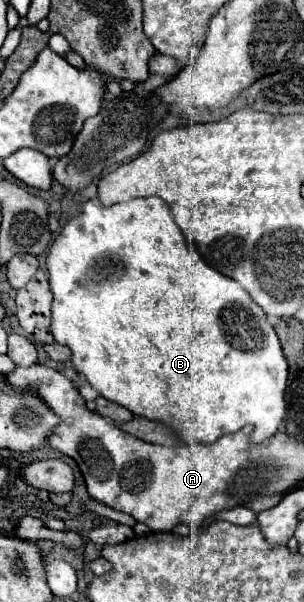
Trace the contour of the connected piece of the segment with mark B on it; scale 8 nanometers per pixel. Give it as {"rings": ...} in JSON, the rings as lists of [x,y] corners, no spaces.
{"rings":[[[134,198],[128,202],[102,206],[100,202],[88,202],[82,212],[74,218],[70,218],[60,234],[54,238],[48,254],[46,254],[46,266],[48,266],[48,282],[50,290],[54,294],[52,302],[52,324],[50,334],[54,340],[62,346],[68,346],[72,350],[72,364],[78,374],[82,374],[94,390],[98,390],[106,400],[112,400],[124,408],[128,408],[136,416],[144,416],[150,420],[166,422],[172,430],[178,432],[186,442],[190,444],[208,444],[218,440],[222,434],[238,432],[242,426],[252,424],[254,426],[254,442],[264,442],[266,438],[274,436],[278,432],[278,424],[284,418],[286,412],[286,380],[288,380],[288,364],[284,360],[278,336],[260,310],[260,306],[244,292],[244,288],[210,268],[202,256],[188,246],[182,230],[172,222],[170,208],[162,198]]]}

